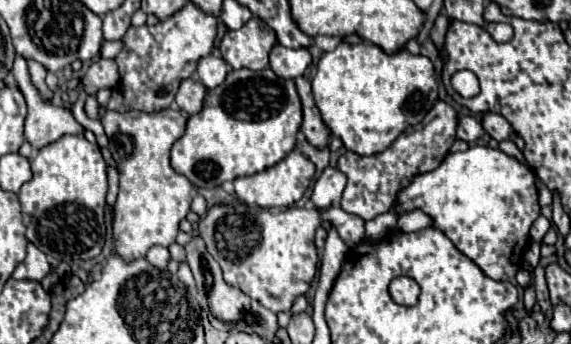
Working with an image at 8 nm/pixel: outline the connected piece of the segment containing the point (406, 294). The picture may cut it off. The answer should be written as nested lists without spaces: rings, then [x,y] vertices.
[[[396,278],[390,284],[390,296],[398,304],[414,306],[414,302],[418,302],[418,284],[412,278]]]

